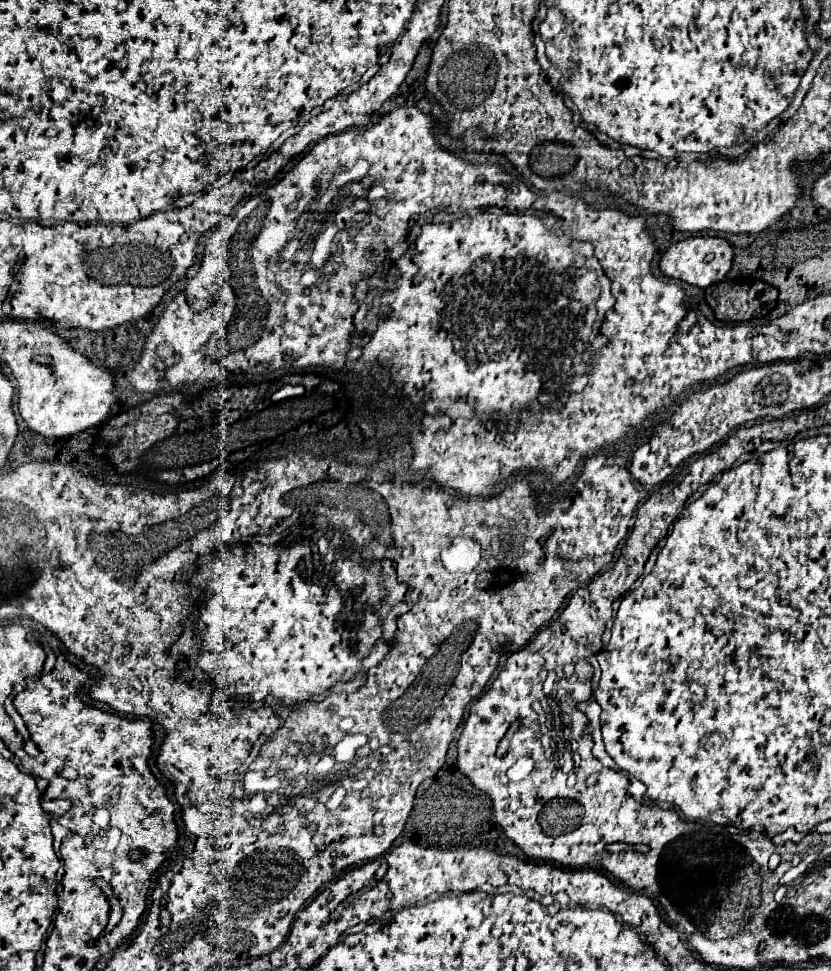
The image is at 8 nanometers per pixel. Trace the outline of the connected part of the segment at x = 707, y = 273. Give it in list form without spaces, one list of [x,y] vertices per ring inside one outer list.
[[[688,237],[676,245],[672,245],[660,261],[660,269],[672,277],[672,279],[682,279],[686,283],[698,285],[698,287],[708,287],[714,285],[722,279],[726,279],[728,271],[732,269],[732,259],[734,259],[734,247],[720,237]]]

